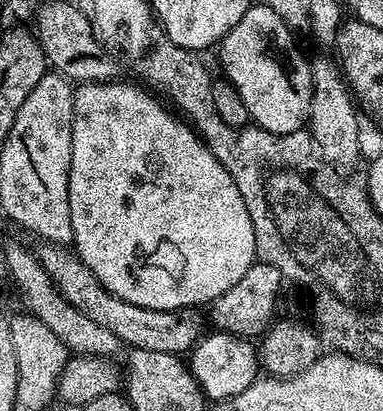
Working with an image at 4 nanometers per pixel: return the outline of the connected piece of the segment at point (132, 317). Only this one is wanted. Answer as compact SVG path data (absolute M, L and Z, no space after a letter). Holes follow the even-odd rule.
M47 243L39 246L38 258L42 267L47 271L56 289L66 298L86 319L94 319L98 327L106 327L110 335L120 340L121 346L128 349L145 349L146 351L162 351L177 355L187 354L205 332L204 325L195 317L195 312L184 311L171 319L169 314L153 309L134 307L113 296L102 287L94 274L80 261L75 252L64 247ZM204 329L204 330L203 330Z

